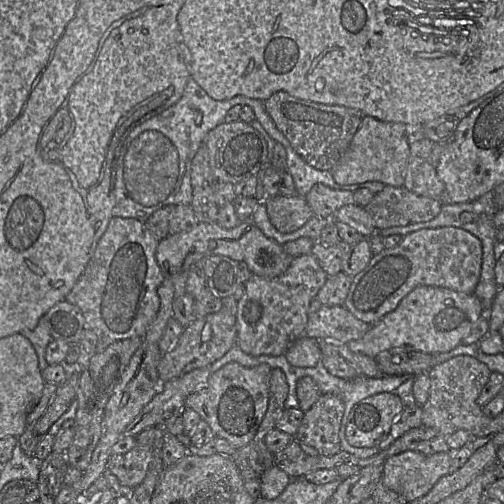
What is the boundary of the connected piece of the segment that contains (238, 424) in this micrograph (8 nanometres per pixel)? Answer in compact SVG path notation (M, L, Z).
M236 362L226 364L212 373L208 380L186 399L186 406L196 411L207 422L215 436L227 440L237 450L246 446L257 433L269 404L269 380L272 368L267 364L245 367Z

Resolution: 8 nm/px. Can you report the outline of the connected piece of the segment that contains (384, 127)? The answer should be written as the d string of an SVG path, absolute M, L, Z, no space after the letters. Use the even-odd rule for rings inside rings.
M366 115L347 151L331 172L336 182L341 185L378 181L385 185L401 187L404 186L409 156L410 143L404 123L386 122Z

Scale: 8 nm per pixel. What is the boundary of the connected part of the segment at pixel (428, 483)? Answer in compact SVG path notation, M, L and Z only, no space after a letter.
M405 451L384 463L382 483L407 502L426 495L438 480L451 472L452 451L426 455Z

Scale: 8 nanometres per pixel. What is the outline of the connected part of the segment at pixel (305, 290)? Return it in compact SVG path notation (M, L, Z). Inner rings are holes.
M306 254L292 259L288 269L280 276L264 278L252 274L246 283L245 294L236 302L236 346L252 356L284 355L289 347L305 335L309 318L309 307L329 275L320 266L313 254Z

